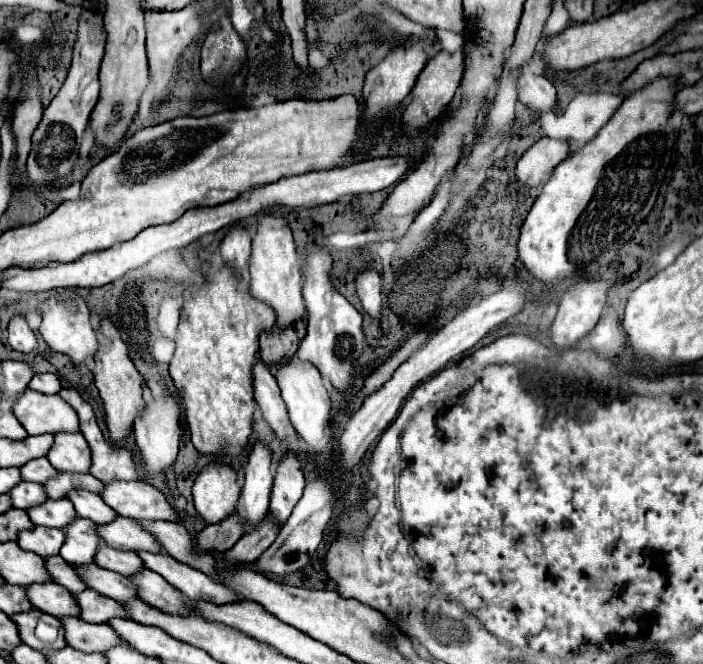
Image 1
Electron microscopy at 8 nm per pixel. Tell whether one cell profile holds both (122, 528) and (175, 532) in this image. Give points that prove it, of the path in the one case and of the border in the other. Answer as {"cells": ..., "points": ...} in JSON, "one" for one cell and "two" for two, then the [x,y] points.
{"cells":"two","points":[[138,521],[138,524],[141,524],[142,528],[147,533],[150,533],[154,540],[158,541],[162,552]]}

